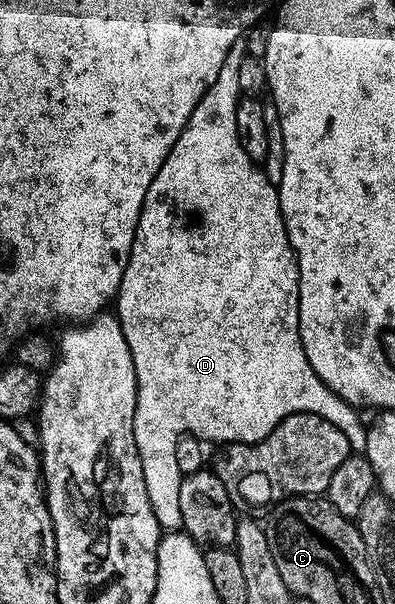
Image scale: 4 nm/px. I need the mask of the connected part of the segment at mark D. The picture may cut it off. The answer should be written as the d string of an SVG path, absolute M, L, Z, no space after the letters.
M240 41L233 45L233 49L229 49L229 57L225 57L225 65L221 65L217 81L213 81L201 101L197 101L185 129L181 129L181 137L177 137L169 157L165 157L157 177L153 177L153 185L149 185L149 193L145 193L145 201L141 205L141 217L137 221L125 277L121 277L117 296L119 324L125 333L125 341L129 345L137 377L137 409L133 417L133 433L137 441L137 453L141 457L141 469L145 473L145 489L149 489L153 513L164 532L183 530L181 481L184 475L181 469L177 469L177 441L185 435L193 435L208 444L259 443L269 437L269 433L273 433L273 429L277 429L277 425L281 425L285 417L297 413L313 413L317 417L325 417L325 421L333 421L333 425L337 425L337 429L345 433L352 452L363 453L367 450L369 427L366 422L363 424L363 419L359 416L362 414L337 393L333 393L333 389L329 389L329 385L325 385L325 381L321 381L321 377L313 373L313 365L309 365L309 357L305 357L299 332L299 266L285 229L279 204L279 189L269 181L262 166L253 162L249 153L241 149L241 141L237 141L237 105L241 98L238 70L242 59L249 55L245 44L246 42Z

